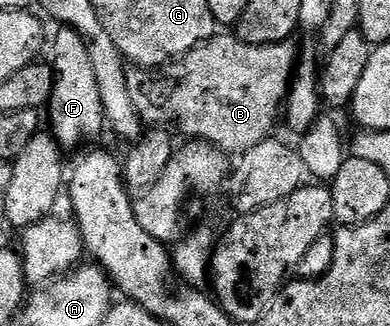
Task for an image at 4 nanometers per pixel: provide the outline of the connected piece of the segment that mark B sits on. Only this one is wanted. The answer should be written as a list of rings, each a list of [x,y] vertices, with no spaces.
[[[218,32],[208,42],[202,42],[168,63],[169,74],[164,74],[166,71],[161,68],[126,69],[127,92],[131,94],[131,104],[135,106],[142,123],[153,128],[165,128],[170,125],[168,122],[177,122],[178,128],[186,134],[186,139],[209,142],[218,150],[225,151],[226,155],[240,156],[255,148],[255,144],[266,142],[274,133],[277,118],[279,122],[282,117],[289,88],[295,77],[295,63],[298,61],[297,50],[293,45],[292,41],[262,46],[247,44],[239,40],[236,33]]]

